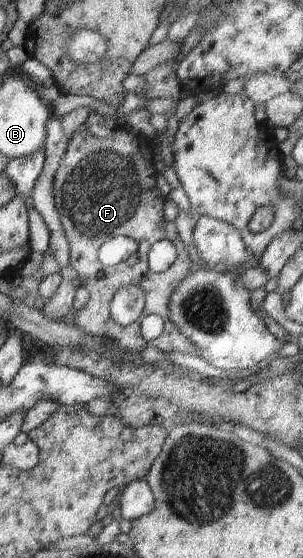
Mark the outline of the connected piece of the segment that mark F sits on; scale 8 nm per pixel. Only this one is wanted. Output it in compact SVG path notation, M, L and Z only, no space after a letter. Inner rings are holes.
M86 126L77 130L71 136L62 165L54 177L54 200L68 241L70 265L77 271L80 285L90 293L90 299L82 309L73 309L71 324L93 336L114 340L127 353L157 348L162 352L181 351L185 355L199 355L199 349L177 329L169 315L171 292L194 266L176 225L163 216L166 197L157 188L159 174L153 162L153 153L149 151L149 143L143 133L130 126L115 130L106 138L94 136ZM119 236L134 239L138 243L137 251L124 262L105 267L98 258L99 248ZM161 239L170 241L176 247L177 259L167 271L155 273L149 269L147 252ZM127 284L143 290L145 303L141 316L157 313L165 321L163 333L157 339L145 341L140 334L139 321L130 326L120 326L110 318L110 301L115 292Z

